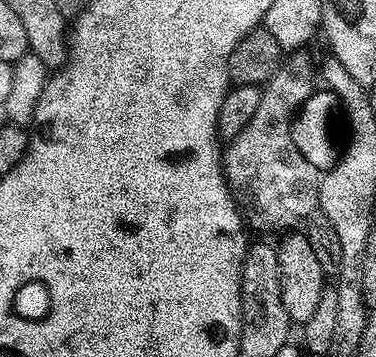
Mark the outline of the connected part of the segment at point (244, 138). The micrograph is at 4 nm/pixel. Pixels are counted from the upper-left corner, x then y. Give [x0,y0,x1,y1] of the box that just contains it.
[221,57,320,231]

